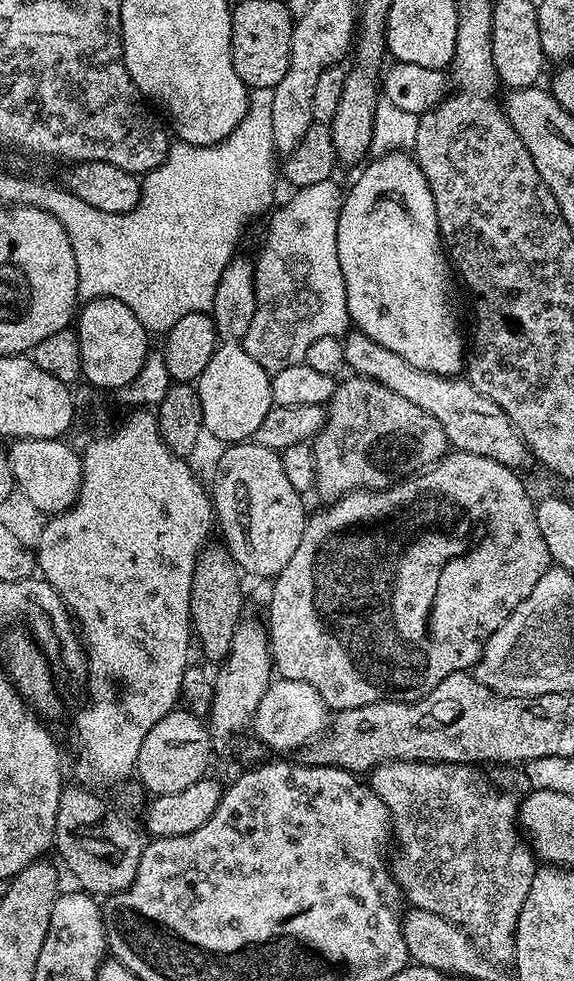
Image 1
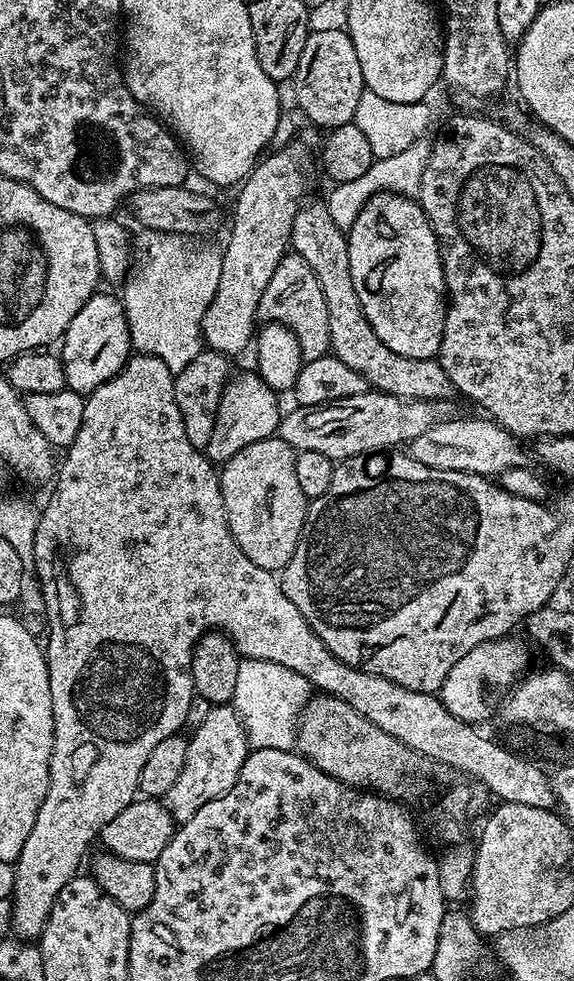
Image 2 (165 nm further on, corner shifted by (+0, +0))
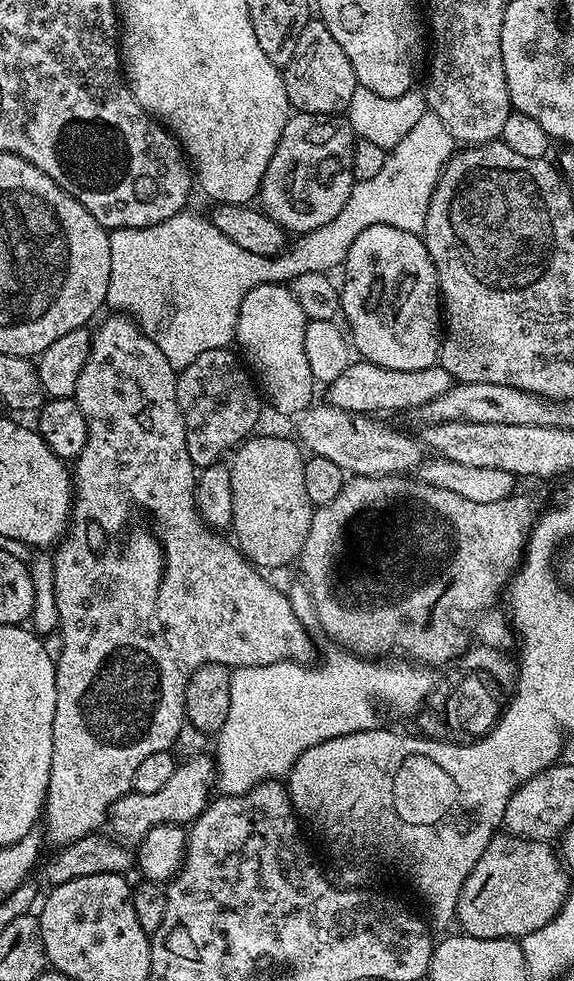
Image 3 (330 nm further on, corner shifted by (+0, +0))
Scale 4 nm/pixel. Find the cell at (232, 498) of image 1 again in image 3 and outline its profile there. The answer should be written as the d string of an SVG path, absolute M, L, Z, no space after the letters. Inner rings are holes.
M260 435L243 441L230 456L230 532L249 562L261 570L269 570L284 568L299 557L306 534L310 534L314 506L306 494L306 456L299 443L284 436Z

